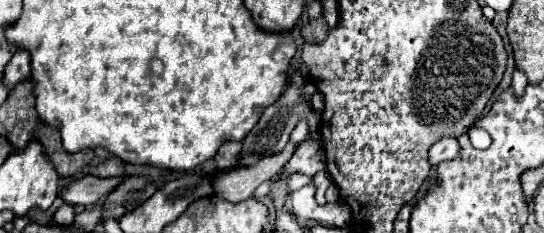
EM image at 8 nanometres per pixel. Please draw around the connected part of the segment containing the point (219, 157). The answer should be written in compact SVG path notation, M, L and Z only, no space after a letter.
M224 142L224 146L220 146L218 154L214 156L216 166L218 166L218 168L228 168L228 166L232 166L232 162L234 162L236 156L238 156L238 152L240 152L240 142Z

